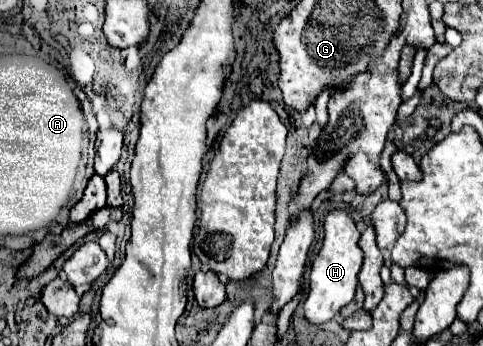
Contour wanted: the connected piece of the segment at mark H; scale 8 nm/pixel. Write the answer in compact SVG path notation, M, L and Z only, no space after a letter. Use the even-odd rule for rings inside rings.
M331 211L325 217L325 243L321 245L321 251L317 253L317 257L311 263L311 273L309 273L309 293L305 299L305 319L311 325L325 325L327 321L331 321L341 307L345 307L357 289L357 273L359 267L363 263L363 251L359 251L359 231L351 219L349 213L345 211Z

